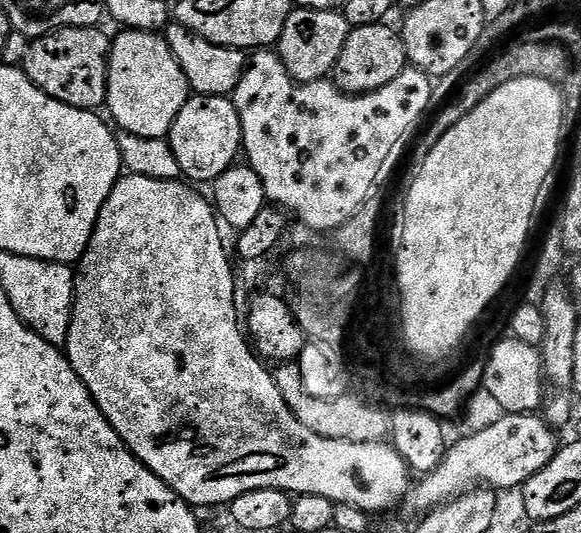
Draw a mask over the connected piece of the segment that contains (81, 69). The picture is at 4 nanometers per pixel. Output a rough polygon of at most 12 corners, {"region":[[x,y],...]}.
{"region":[[64,27],[30,42],[23,70],[43,93],[97,111],[110,36]]}

